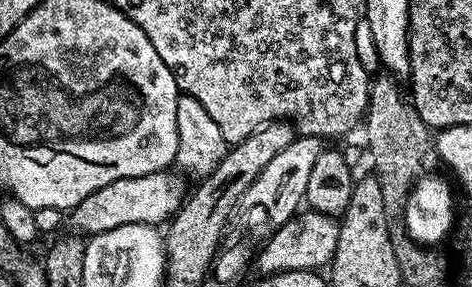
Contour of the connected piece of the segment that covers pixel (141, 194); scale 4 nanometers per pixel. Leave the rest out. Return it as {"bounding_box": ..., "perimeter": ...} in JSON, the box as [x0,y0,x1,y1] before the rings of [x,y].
{"bounding_box":[70,171,186,237],"perimeter":[[[159,171],[146,177],[122,177],[118,181],[110,181],[110,185],[90,193],[86,201],[79,203],[71,212],[70,219],[76,222],[77,229],[81,231],[77,232],[84,237],[106,233],[118,225],[167,224],[186,199],[184,187],[180,184],[181,176],[172,174]]]}

